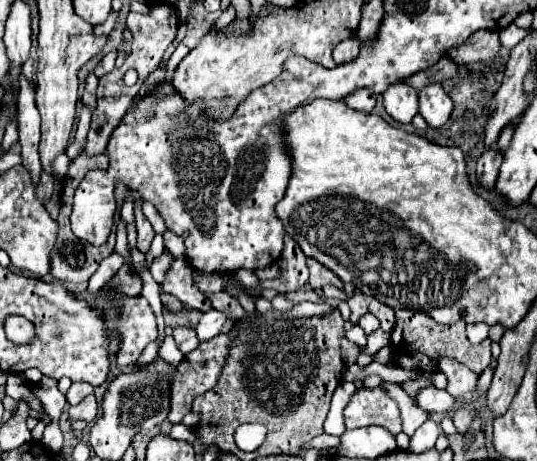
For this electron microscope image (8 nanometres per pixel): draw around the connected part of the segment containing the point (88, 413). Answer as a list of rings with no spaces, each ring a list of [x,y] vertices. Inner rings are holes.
[[[90,394],[86,396],[78,406],[70,406],[70,418],[72,420],[84,420],[84,422],[92,422],[98,416],[98,402],[96,396]]]

